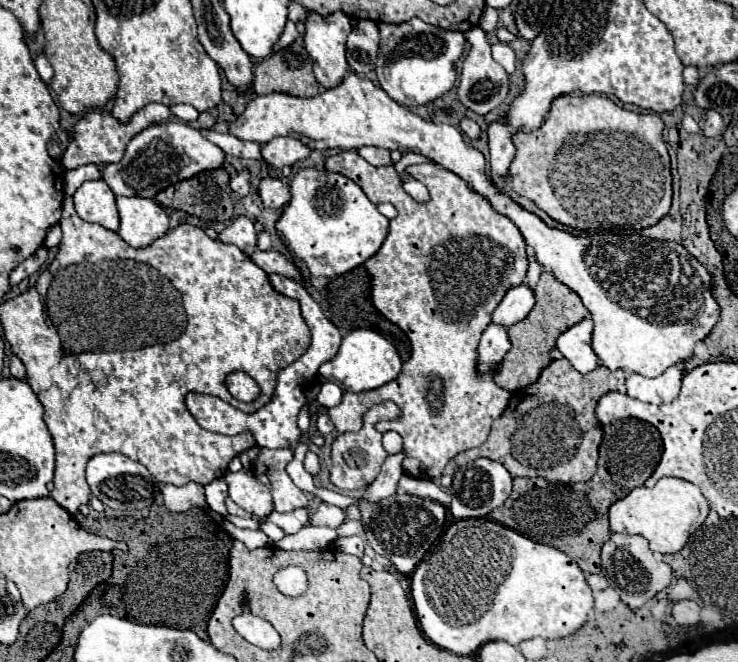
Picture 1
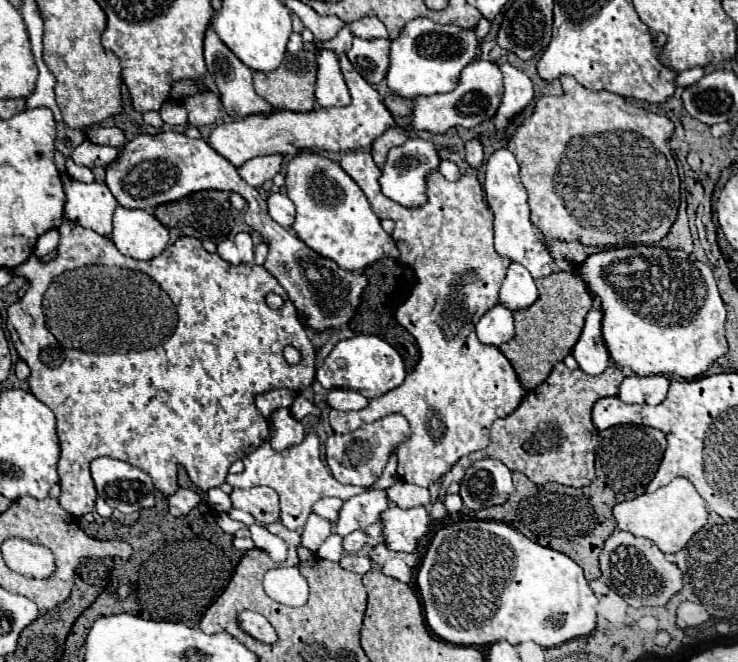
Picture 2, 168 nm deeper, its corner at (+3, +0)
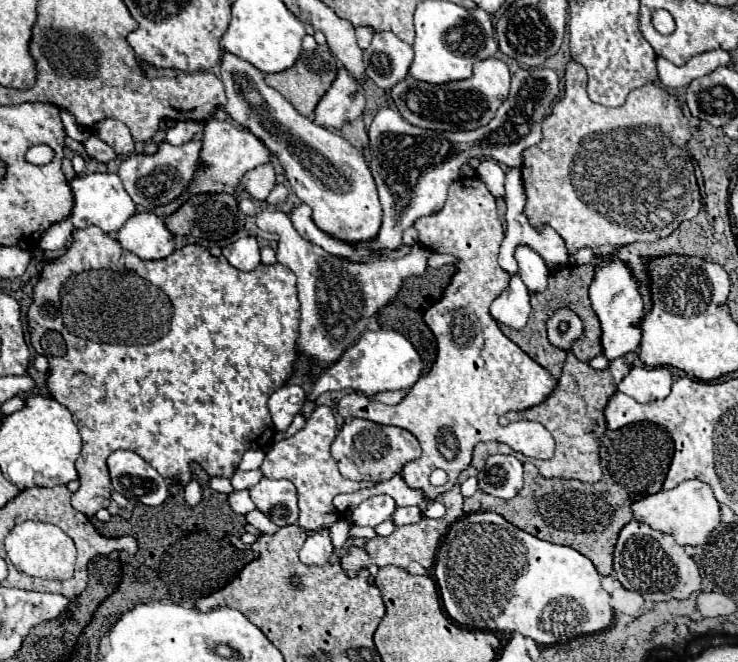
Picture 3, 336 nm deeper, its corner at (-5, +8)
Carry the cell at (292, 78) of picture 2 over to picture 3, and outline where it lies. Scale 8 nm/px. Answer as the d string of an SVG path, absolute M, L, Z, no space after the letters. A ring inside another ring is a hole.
M316 48L314 52L302 52L298 62L292 68L282 70L278 74L266 74L266 84L278 90L300 114L310 116L316 110L316 104L320 102L320 98L334 82L336 70L338 70L338 64L336 64L336 58L330 54L330 50Z

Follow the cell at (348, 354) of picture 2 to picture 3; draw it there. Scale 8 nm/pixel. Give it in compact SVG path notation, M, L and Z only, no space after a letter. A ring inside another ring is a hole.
M394 330L364 332L360 340L350 346L332 366L328 366L316 380L310 398L316 400L322 392L350 388L362 394L376 394L386 390L408 390L422 374L422 360L416 348Z

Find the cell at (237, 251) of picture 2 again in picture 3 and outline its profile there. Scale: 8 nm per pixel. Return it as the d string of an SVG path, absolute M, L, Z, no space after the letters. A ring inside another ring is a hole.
M244 236L222 250L228 262L238 270L254 270L260 264L260 248L254 236Z

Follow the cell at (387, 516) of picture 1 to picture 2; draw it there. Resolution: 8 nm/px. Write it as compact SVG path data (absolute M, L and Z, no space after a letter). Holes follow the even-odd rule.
M390 504L382 512L382 526L386 544L390 550L412 552L416 540L428 532L428 510L424 506L402 510L396 504Z

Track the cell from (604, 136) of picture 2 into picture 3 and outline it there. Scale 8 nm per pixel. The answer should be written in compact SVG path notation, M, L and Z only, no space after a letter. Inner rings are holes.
M570 60L564 76L564 96L542 122L542 142L524 150L522 180L526 186L526 214L534 226L550 224L566 242L570 254L580 248L626 246L666 238L700 210L694 166L686 150L688 122L678 102L662 88L644 84L634 88L620 108L594 104L586 94L586 70Z

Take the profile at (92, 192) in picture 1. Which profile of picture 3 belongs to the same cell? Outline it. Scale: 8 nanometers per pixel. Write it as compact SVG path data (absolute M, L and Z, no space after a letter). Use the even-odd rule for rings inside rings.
M84 174L84 176L76 176L70 182L70 188L74 192L74 208L70 214L70 220L74 224L74 228L86 228L90 224L100 226L104 232L112 234L118 232L126 218L130 218L130 214L134 214L136 206L132 202L132 198L126 194L122 180L116 174Z

